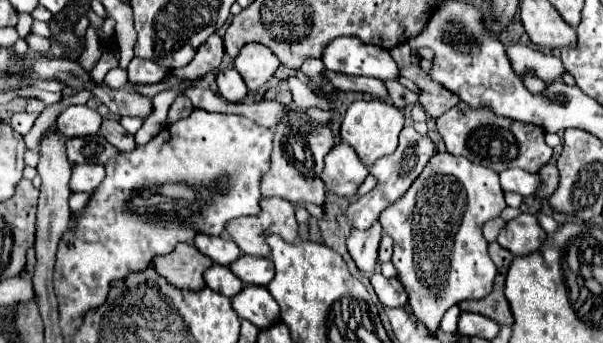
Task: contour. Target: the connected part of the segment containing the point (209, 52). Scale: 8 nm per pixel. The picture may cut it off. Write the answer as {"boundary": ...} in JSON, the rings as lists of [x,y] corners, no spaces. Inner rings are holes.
{"boundary":[[[213,33],[199,49],[197,49],[197,55],[193,57],[193,61],[181,69],[173,69],[163,81],[167,81],[169,77],[177,77],[177,79],[183,79],[183,81],[195,81],[195,79],[201,79],[203,75],[207,75],[209,71],[217,69],[219,63],[223,59],[223,39]]]}

